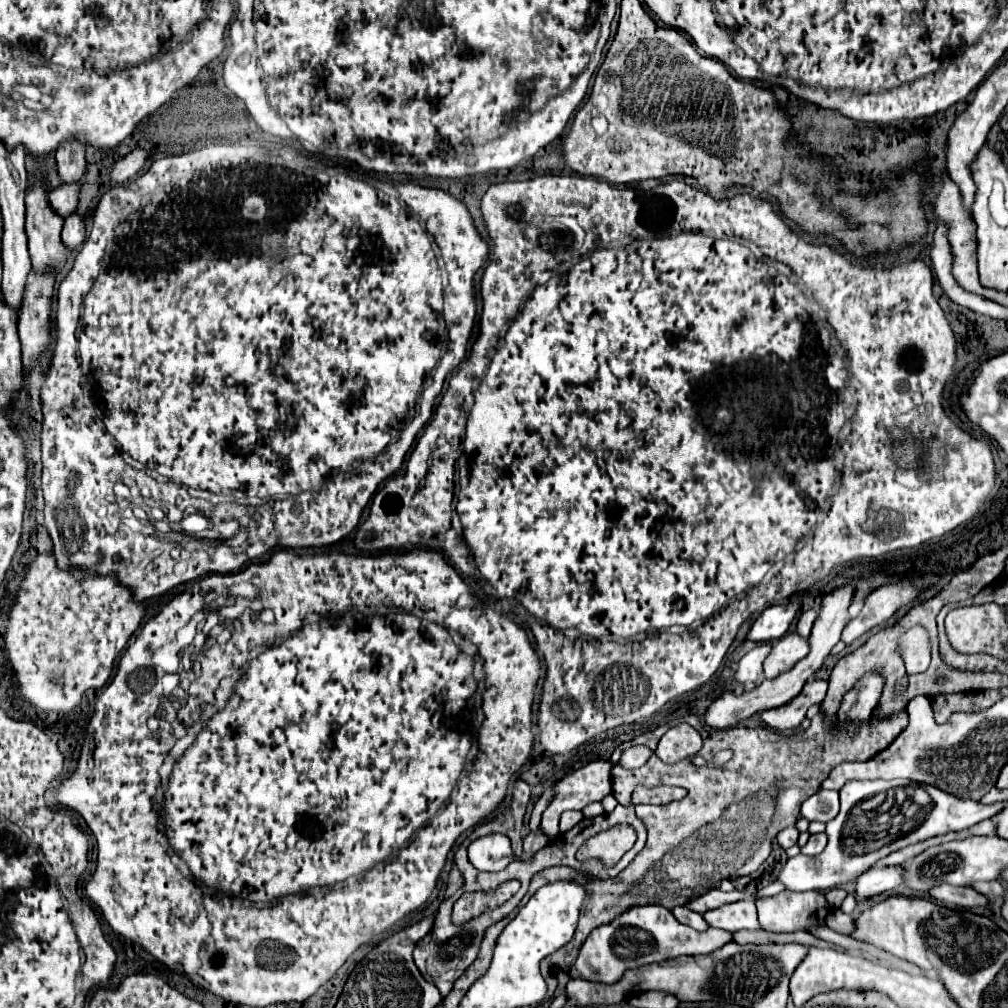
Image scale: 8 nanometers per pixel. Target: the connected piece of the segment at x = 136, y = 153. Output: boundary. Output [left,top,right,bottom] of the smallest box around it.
[111,148,149,184]

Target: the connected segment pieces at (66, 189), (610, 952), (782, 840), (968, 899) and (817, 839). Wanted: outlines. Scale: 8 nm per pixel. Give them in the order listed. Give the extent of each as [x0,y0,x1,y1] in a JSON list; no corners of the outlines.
[[47,180,83,218],[569,904,731,984],[777,826,799,850],[929,886,987,908],[801,834,827,856]]

